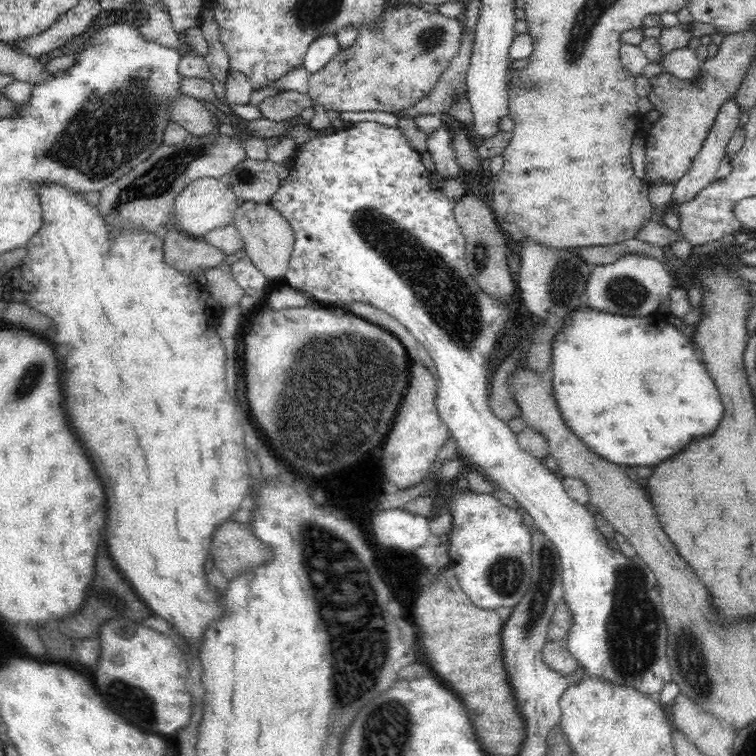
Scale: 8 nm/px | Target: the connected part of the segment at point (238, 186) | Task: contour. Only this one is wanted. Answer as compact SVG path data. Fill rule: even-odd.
M245 158L227 174L225 180L241 203L252 202L260 207L263 203L270 204L272 195L281 187L282 181L276 169L277 164L270 159L256 161Z

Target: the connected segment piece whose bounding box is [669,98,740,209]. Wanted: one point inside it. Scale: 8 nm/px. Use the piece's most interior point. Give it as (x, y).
(706, 163)

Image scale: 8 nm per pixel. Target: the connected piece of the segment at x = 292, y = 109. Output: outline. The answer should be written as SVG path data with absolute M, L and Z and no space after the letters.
M282 91L262 99L257 107L261 118L278 122L300 116L304 110L314 106L315 102L307 92Z

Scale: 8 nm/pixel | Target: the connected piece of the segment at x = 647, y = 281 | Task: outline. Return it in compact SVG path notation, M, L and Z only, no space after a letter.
M626 253L612 263L596 265L589 274L584 296L591 308L620 316L648 317L661 313L661 304L672 291L669 268L660 259L644 253Z

